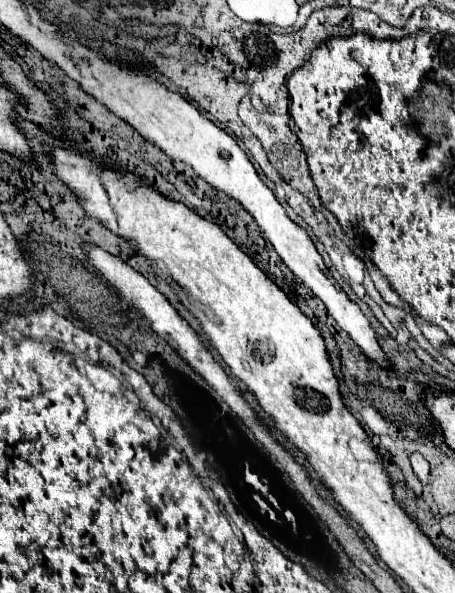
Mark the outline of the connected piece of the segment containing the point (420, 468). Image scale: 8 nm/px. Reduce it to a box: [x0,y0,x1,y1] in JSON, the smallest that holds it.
[410,452,428,484]

